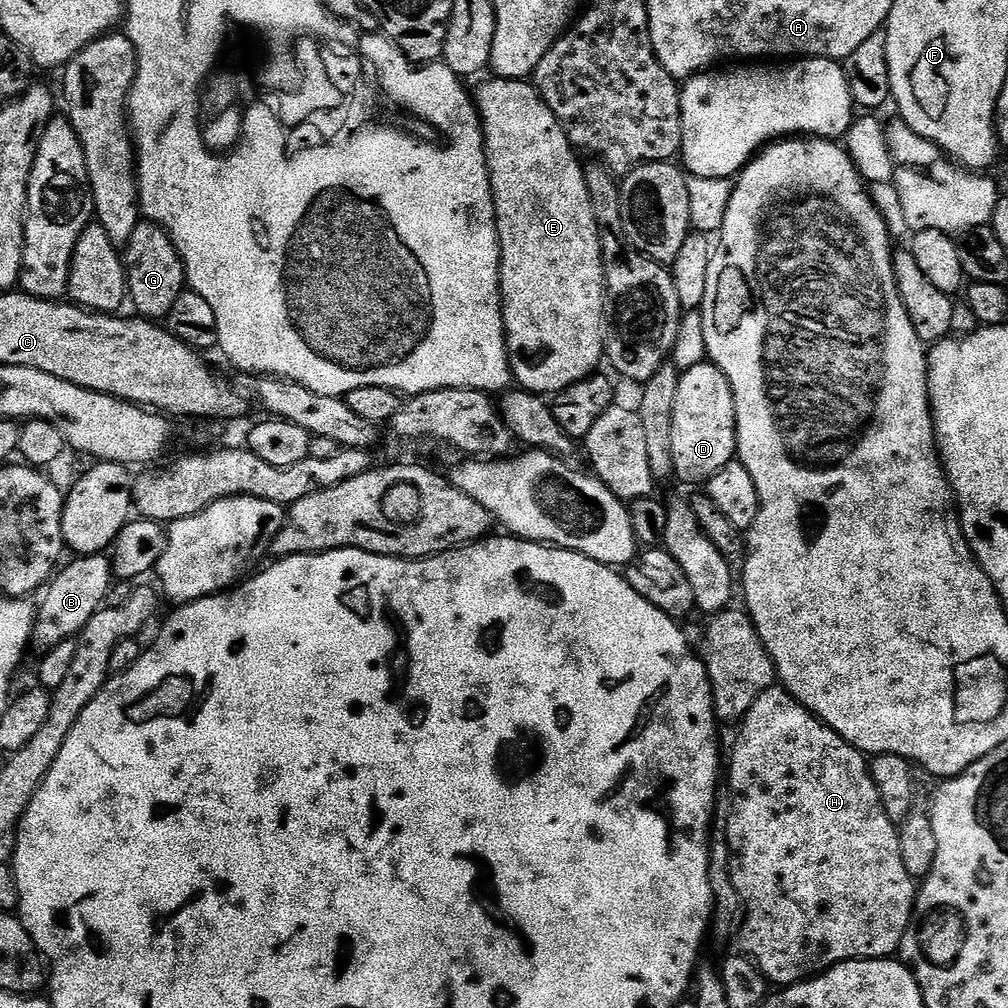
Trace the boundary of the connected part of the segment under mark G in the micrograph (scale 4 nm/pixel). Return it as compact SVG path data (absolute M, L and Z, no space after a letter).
M141 222L134 230L134 234L130 234L127 244L123 245L122 259L128 277L127 299L130 304L140 311L137 313L143 319L163 321L174 307L178 294L186 291L184 263L174 242L160 225Z

